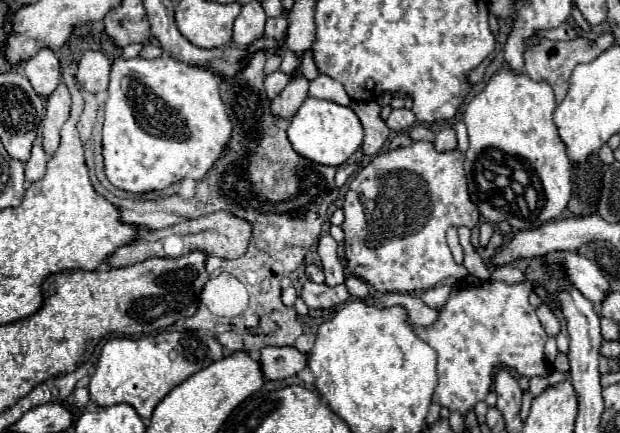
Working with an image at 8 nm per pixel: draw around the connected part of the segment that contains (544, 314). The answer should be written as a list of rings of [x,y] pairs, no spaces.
[[[540,305],[536,309],[536,315],[538,315],[538,319],[540,319],[540,323],[542,323],[544,331],[546,331],[546,335],[556,337],[560,333],[560,319],[548,309],[548,305]]]

